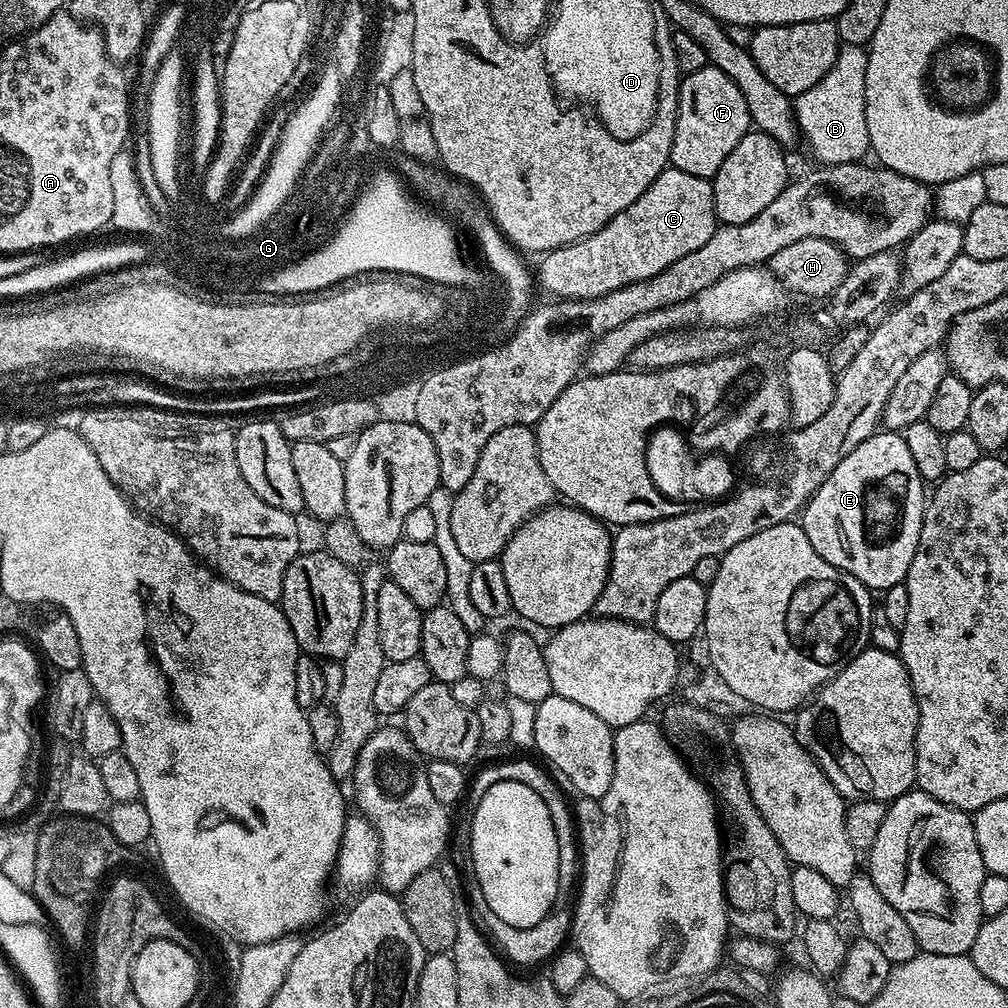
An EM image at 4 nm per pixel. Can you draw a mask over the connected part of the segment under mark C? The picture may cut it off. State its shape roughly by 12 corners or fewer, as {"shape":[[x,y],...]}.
{"shape":[[669,166],[602,230],[543,253],[593,300],[706,246],[711,179]]}

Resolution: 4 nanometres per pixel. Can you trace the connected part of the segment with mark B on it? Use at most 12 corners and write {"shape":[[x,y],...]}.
{"shape":[[843,43],[795,97],[797,127],[821,165],[869,155],[868,53]]}

